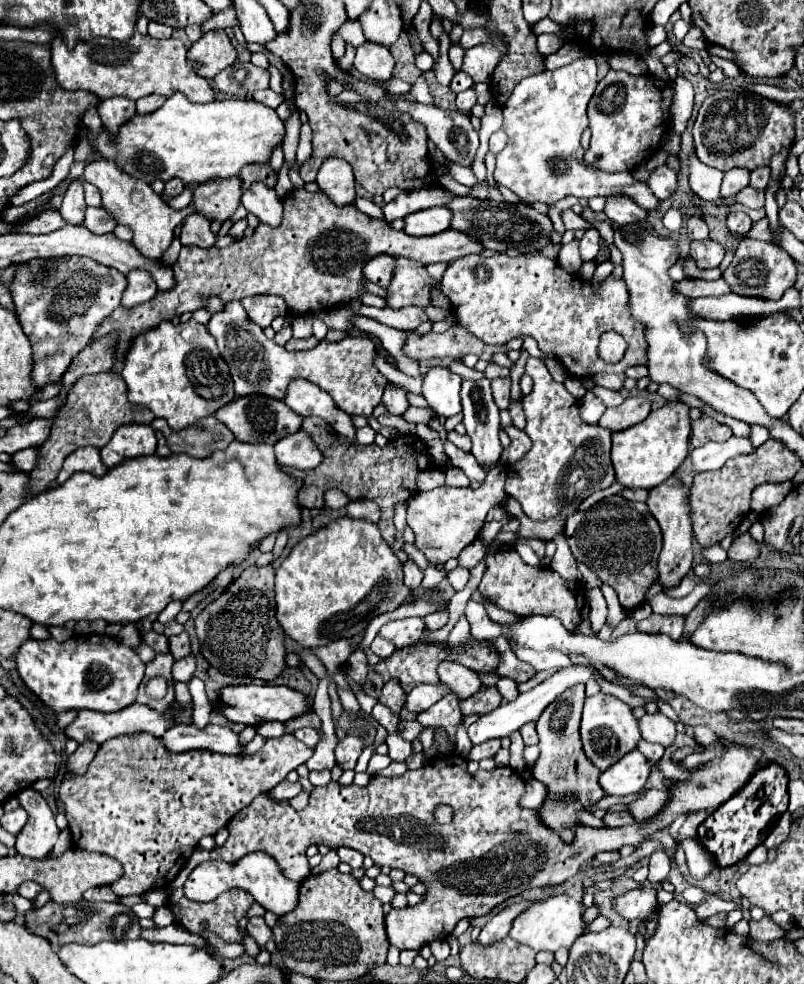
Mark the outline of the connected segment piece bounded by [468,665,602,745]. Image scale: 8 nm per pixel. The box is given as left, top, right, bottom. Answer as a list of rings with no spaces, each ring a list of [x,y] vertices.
[[[572,665],[568,669],[560,669],[558,673],[554,673],[552,677],[548,677],[544,683],[540,683],[538,687],[526,691],[526,693],[520,693],[516,701],[512,703],[502,703],[498,709],[494,709],[492,713],[488,715],[482,715],[476,723],[472,723],[468,727],[468,735],[472,739],[474,745],[482,743],[482,741],[488,741],[488,739],[494,739],[494,737],[510,737],[512,731],[520,729],[522,725],[526,725],[528,721],[538,721],[538,717],[542,715],[542,711],[554,701],[558,699],[558,695],[562,695],[566,689],[578,685],[578,683],[588,683],[590,679],[594,677],[602,677],[602,669],[596,669],[596,667],[588,667],[586,673],[582,673],[582,665]]]

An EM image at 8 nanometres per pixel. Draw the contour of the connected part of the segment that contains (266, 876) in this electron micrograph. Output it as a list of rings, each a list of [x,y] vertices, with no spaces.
[[[256,851],[256,853],[248,853],[246,857],[238,859],[236,863],[228,863],[228,861],[204,861],[200,863],[188,877],[186,885],[184,885],[184,893],[186,897],[194,899],[194,901],[212,901],[216,899],[220,893],[228,891],[228,889],[244,889],[246,893],[250,893],[254,897],[256,903],[260,903],[266,911],[272,911],[276,917],[282,917],[290,911],[296,909],[298,905],[298,889],[300,889],[300,883],[296,881],[290,881],[282,875],[278,863],[262,853],[262,851]]]

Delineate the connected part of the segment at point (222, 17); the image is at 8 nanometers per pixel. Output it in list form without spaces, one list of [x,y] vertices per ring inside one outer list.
[[[233,6],[215,14],[212,19],[209,19],[206,23],[202,24],[201,30],[205,33],[211,30],[225,29],[227,27],[234,29],[236,39],[245,49],[247,49],[247,42],[239,25],[236,23],[236,12]]]

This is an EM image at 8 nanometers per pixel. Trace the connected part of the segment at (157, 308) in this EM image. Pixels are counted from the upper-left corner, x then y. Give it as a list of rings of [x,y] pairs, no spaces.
[[[306,189],[292,191],[284,199],[284,221],[280,227],[258,225],[252,237],[242,237],[226,249],[202,249],[182,247],[178,261],[172,265],[176,287],[172,291],[158,293],[152,301],[136,305],[132,309],[118,307],[106,321],[102,321],[94,341],[108,333],[118,335],[116,359],[124,361],[126,353],[140,333],[158,327],[162,321],[172,321],[186,311],[196,311],[204,305],[204,297],[220,297],[222,301],[242,299],[256,293],[280,295],[288,303],[288,311],[294,317],[304,317],[320,311],[330,311],[344,299],[358,299],[362,287],[362,267],[370,257],[388,253],[392,257],[408,257],[422,261],[424,265],[434,261],[454,261],[470,253],[482,253],[482,245],[466,233],[448,229],[430,237],[410,237],[404,231],[396,231],[384,221],[366,217],[356,207],[336,207],[322,193],[308,193]]]

